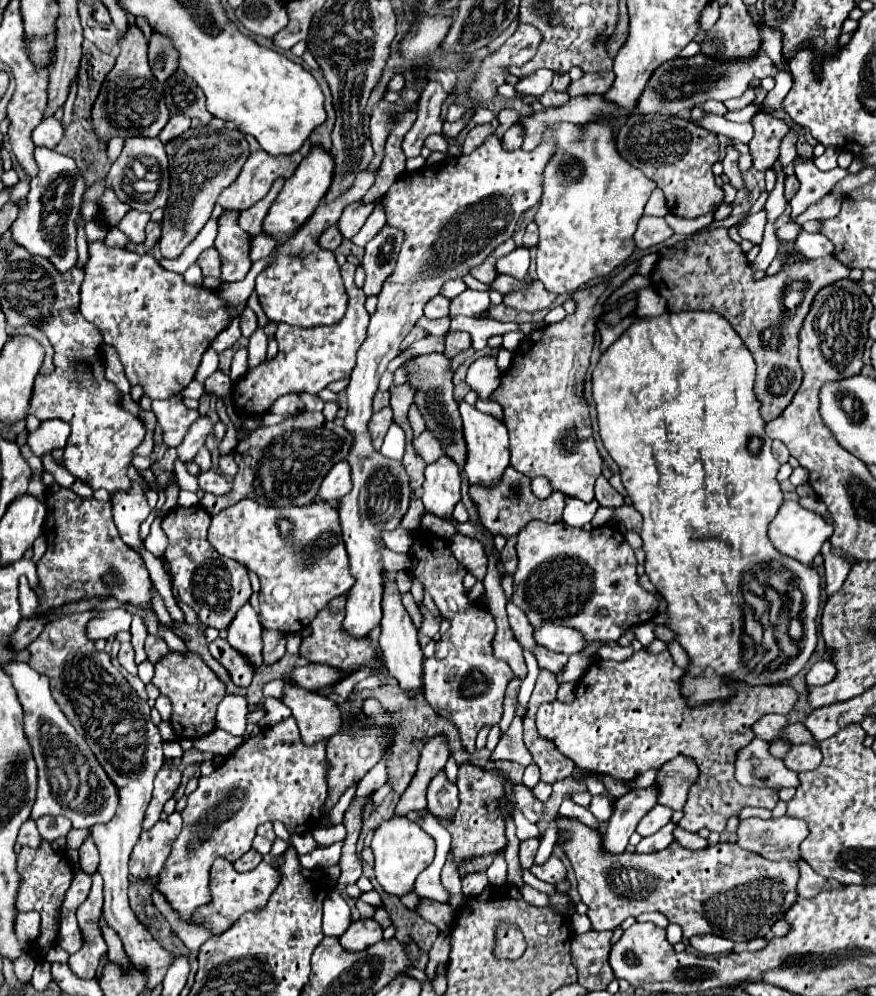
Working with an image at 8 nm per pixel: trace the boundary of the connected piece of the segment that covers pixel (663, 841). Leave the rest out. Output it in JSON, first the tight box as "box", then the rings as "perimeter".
{"box":[636,828,672,854],"perimeter":[[[662,828],[660,832],[640,840],[640,844],[636,846],[638,854],[646,854],[646,852],[660,852],[664,850],[668,844],[672,842],[672,828]]]}

